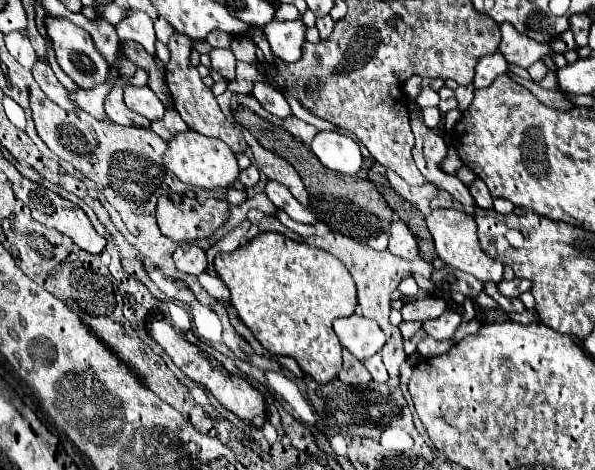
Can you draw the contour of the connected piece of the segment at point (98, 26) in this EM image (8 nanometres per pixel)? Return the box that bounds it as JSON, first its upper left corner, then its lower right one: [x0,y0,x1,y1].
[75,19,117,65]

